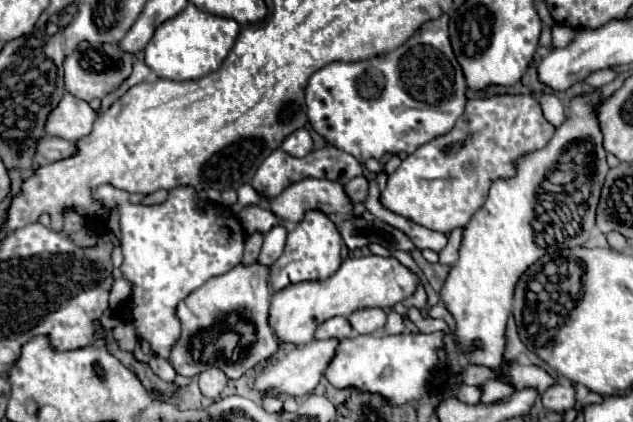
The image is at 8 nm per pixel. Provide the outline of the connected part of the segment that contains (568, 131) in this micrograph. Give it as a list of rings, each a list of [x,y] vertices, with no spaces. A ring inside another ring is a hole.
[[[577,96],[567,106],[567,120],[555,130],[549,146],[545,150],[537,150],[525,158],[517,160],[517,174],[509,180],[495,180],[489,190],[489,198],[481,210],[471,218],[471,222],[463,228],[463,242],[459,248],[459,260],[451,268],[449,278],[439,294],[441,302],[453,314],[457,322],[455,336],[465,346],[465,358],[471,364],[499,368],[503,366],[503,350],[505,350],[505,324],[513,304],[513,290],[521,274],[537,262],[537,258],[545,256],[533,242],[533,198],[537,188],[547,176],[547,170],[555,168],[559,156],[571,142],[587,140],[593,142],[594,175],[589,204],[599,202],[606,173],[608,173],[607,153],[601,146],[601,130],[597,126],[597,118],[593,118],[593,110],[599,104],[597,96]],[[471,340],[481,340],[481,350],[471,350]]]

